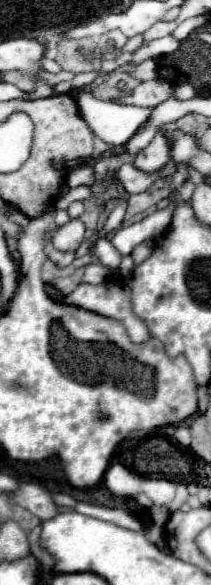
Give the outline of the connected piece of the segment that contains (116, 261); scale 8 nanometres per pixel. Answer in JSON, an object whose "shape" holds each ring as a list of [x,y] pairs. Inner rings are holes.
{"shape":[[[101,238],[95,246],[95,256],[109,268],[109,270],[117,270],[121,264],[121,254],[113,248],[113,244],[107,238]]]}

